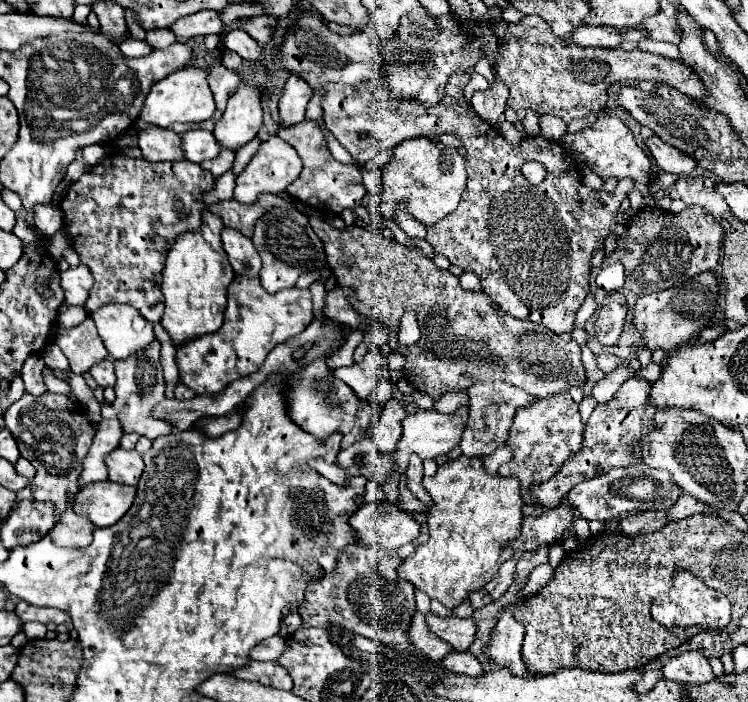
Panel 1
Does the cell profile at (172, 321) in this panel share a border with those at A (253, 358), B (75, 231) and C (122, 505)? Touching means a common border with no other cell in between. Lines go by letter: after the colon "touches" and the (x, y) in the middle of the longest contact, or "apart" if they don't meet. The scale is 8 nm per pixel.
A: touches (222, 317)
B: touches (165, 261)
C: apart

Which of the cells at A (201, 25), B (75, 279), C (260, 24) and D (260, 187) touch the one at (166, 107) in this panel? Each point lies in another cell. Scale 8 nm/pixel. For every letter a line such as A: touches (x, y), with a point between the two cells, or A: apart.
A: apart
B: apart
C: apart
D: apart

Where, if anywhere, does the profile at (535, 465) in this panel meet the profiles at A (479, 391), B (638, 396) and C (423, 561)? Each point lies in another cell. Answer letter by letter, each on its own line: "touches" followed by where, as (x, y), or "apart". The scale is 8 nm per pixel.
A: touches (514, 416)
B: touches (559, 469)
C: touches (518, 481)

